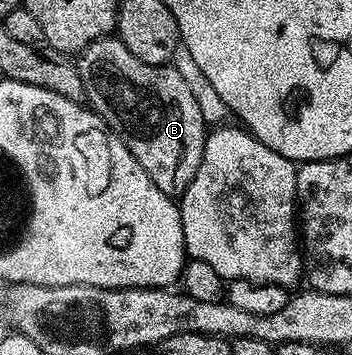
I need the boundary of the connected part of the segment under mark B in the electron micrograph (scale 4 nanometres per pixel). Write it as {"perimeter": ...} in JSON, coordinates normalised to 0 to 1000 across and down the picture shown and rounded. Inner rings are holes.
{"perimeter":[[[321,99],[236,135],[219,149],[216,177],[253,301],[364,411],[386,456],[409,468],[409,490],[443,513],[457,541],[486,558],[514,555],[545,501],[557,501],[557,479],[568,479],[591,352],[506,194],[483,180],[398,175]]]}

